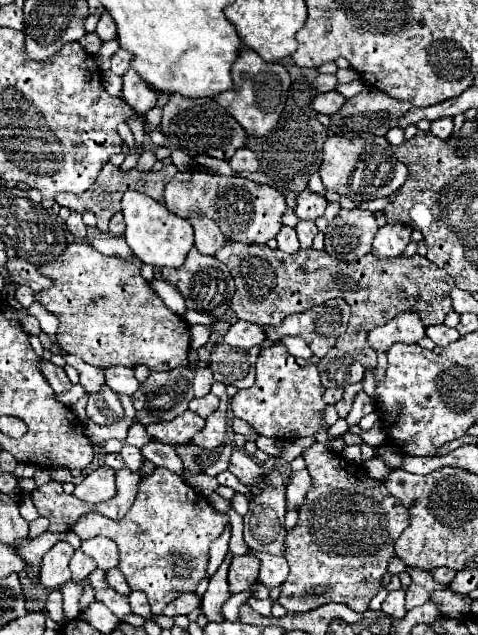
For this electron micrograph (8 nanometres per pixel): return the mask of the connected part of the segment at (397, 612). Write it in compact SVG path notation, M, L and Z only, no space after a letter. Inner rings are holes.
M403 589L391 591L391 593L387 595L387 599L383 601L381 609L383 609L383 613L387 613L387 615L391 615L391 617L401 619L401 617L407 613L407 611L405 611L405 591L403 591Z

